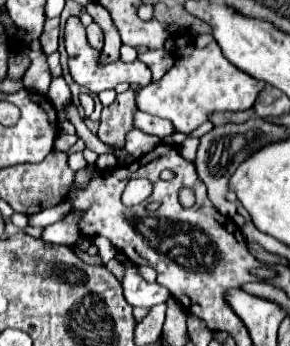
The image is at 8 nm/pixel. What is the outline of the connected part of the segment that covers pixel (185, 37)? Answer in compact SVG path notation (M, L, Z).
M190 31L174 37L172 59L174 59L174 65L166 71L166 75L160 81L138 89L136 101L140 111L172 121L174 129L180 133L192 133L204 121L210 121L210 115L214 113L250 109L258 93L266 85L264 81L254 79L244 71L240 71L238 67L234 67L222 55L216 43L210 43L198 49L194 45L194 35Z

